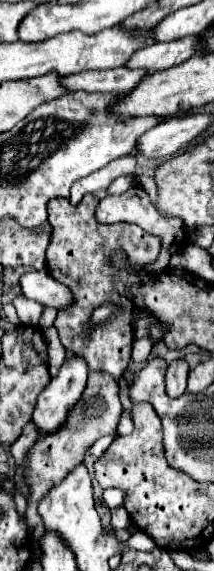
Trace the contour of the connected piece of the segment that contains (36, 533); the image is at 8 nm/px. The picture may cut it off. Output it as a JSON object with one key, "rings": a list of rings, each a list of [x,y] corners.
{"rings":[[[90,370],[88,374],[88,386],[84,390],[84,396],[76,404],[76,408],[70,412],[66,424],[48,436],[38,438],[38,442],[32,446],[28,454],[28,468],[26,468],[26,478],[30,484],[30,504],[26,510],[26,524],[28,524],[28,536],[32,540],[32,546],[36,548],[38,538],[44,534],[44,522],[40,520],[36,512],[36,504],[48,488],[54,488],[76,464],[84,460],[86,450],[104,434],[116,434],[116,426],[122,414],[122,406],[118,400],[118,384],[116,380],[102,370]]]}

